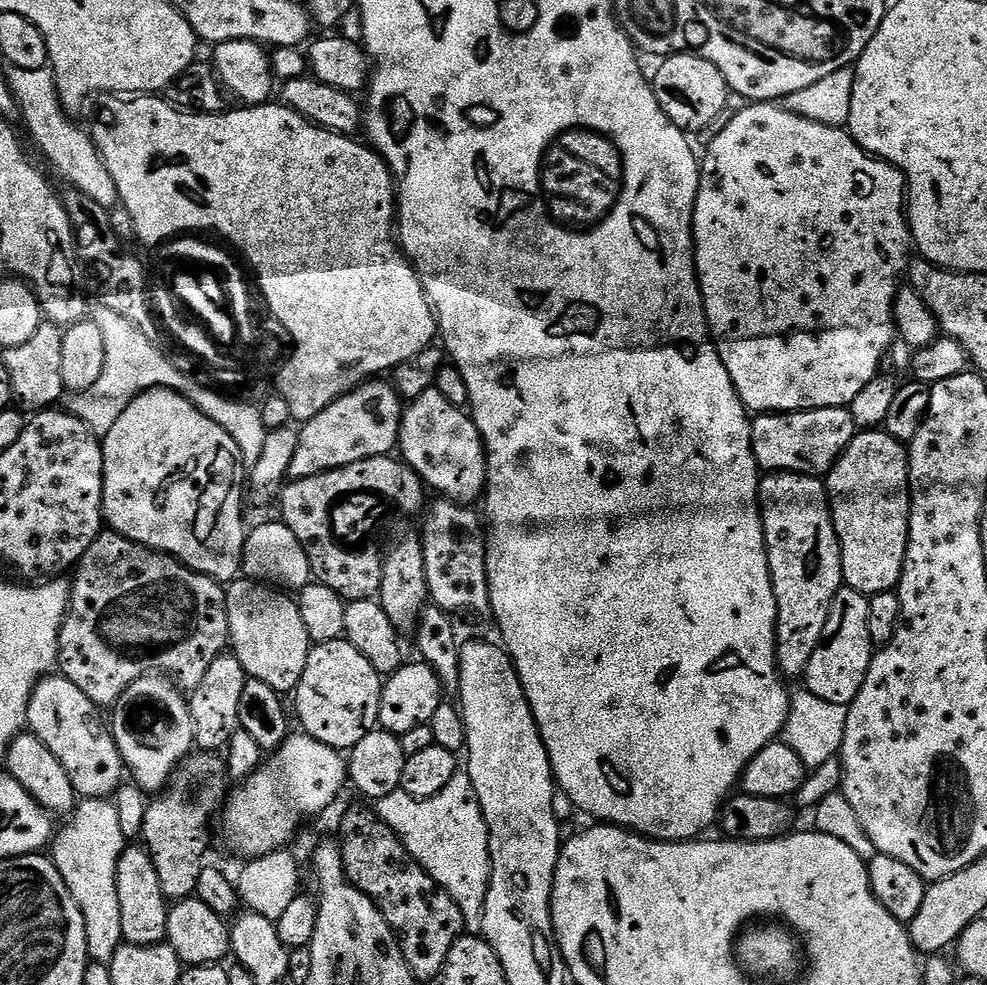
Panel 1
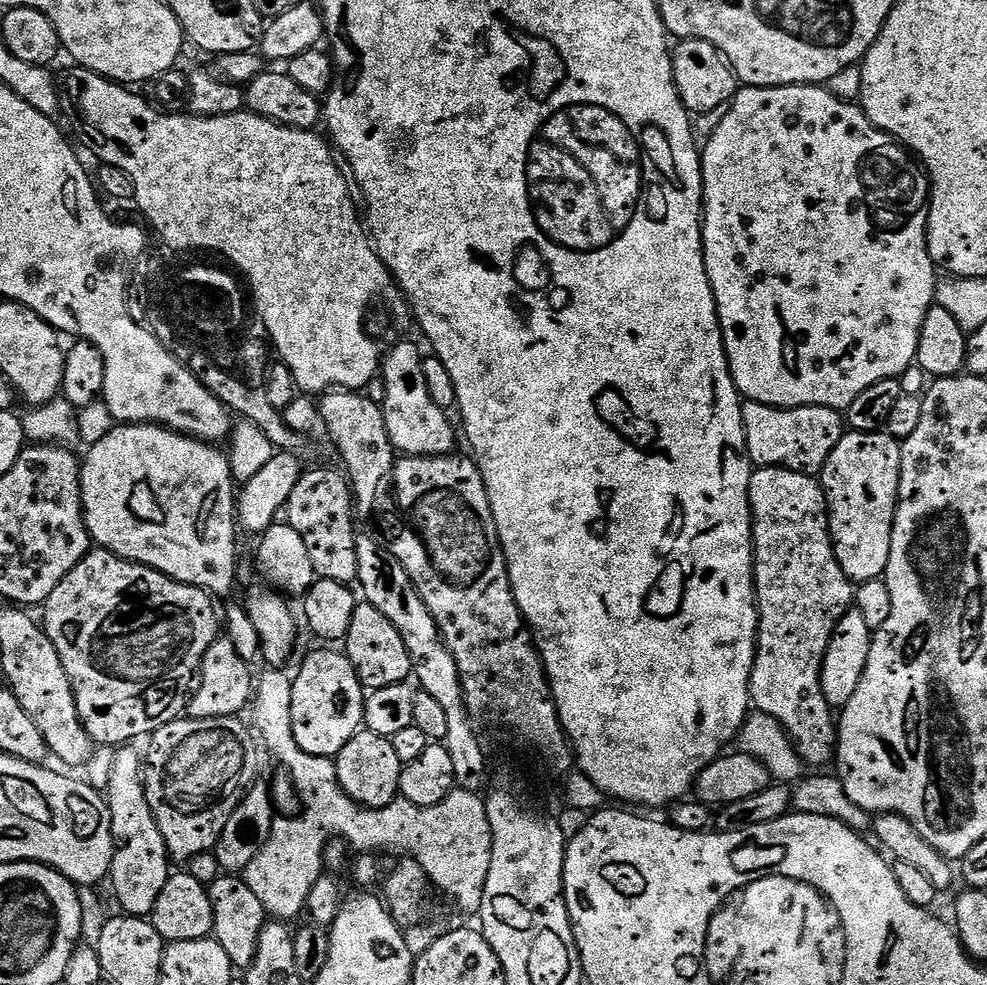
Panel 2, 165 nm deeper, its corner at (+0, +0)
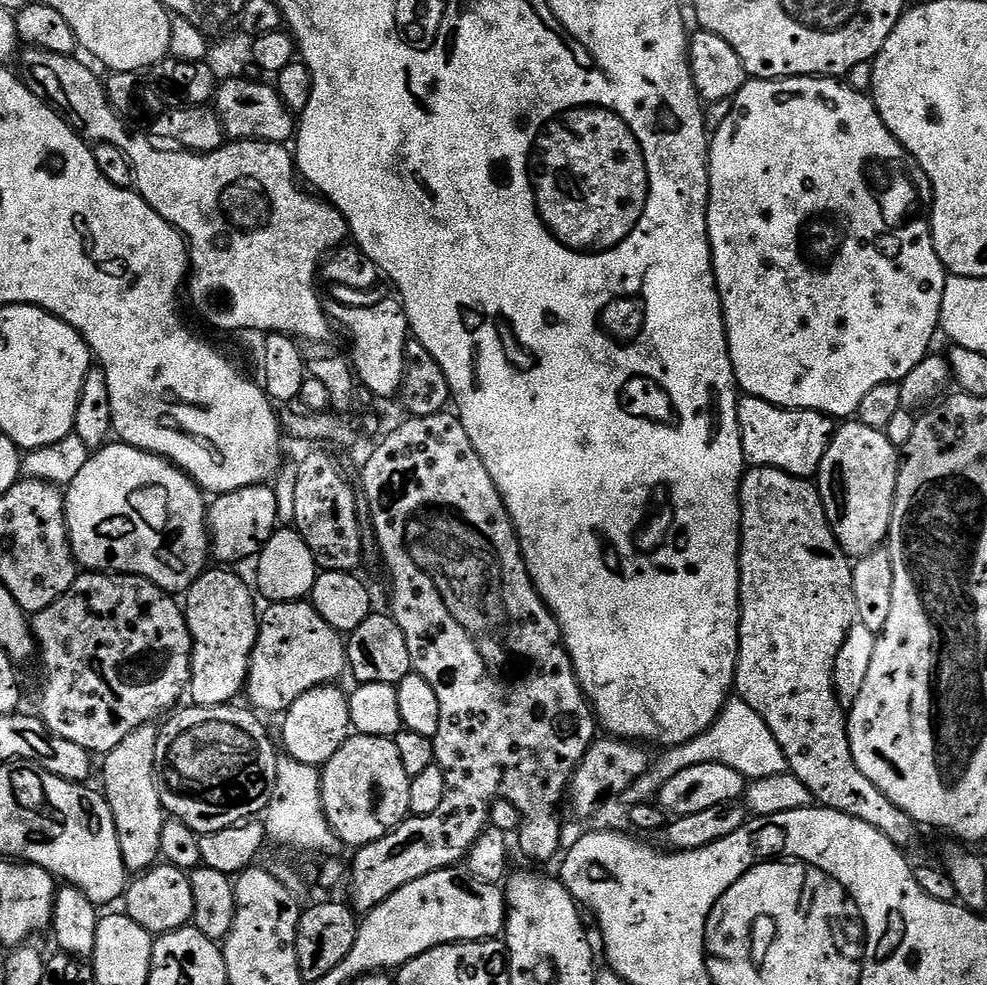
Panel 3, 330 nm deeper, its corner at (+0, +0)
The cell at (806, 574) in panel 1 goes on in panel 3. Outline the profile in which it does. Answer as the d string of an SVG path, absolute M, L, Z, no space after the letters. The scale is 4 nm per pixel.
M752 466L745 471L744 479L740 482L740 649L736 659L735 695L749 704L764 719L766 726L770 726L770 734L778 738L778 746L782 746L782 754L786 754L788 771L799 778L802 786L806 786L806 790L810 790L812 799L817 805L833 808L842 814L850 814L850 818L858 818L866 822L866 826L874 826L874 830L886 834L886 838L890 838L890 842L898 846L898 850L908 859L909 864L919 866L929 859L928 848L920 837L921 825L912 820L910 814L906 814L906 810L898 810L898 806L894 806L890 798L886 798L886 794L882 794L882 790L878 790L878 786L874 786L874 782L870 782L870 778L866 778L866 774L858 770L848 741L846 712L841 708L840 700L836 697L836 687L832 684L838 650L842 650L842 642L846 642L846 634L858 622L856 618L858 602L854 602L852 569L850 557L840 549L834 538L832 527L826 518L819 487L815 483L798 476L791 476L777 468Z

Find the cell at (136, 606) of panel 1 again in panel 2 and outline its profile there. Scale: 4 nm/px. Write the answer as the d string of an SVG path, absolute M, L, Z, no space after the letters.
M99 546L88 551L82 558L82 562L78 562L78 566L74 566L74 570L70 570L70 574L66 574L66 578L62 578L58 586L54 586L54 594L50 594L50 598L42 605L42 611L44 611L42 627L47 632L50 642L54 642L54 650L58 650L58 658L62 658L62 666L72 683L72 693L76 696L76 709L80 715L80 721L90 734L93 745L124 746L129 742L136 742L132 740L138 739L139 736L151 737L152 733L157 732L162 726L181 719L185 715L188 702L192 699L193 691L200 679L200 663L206 658L206 650L210 650L210 646L222 632L222 616L219 611L216 613L215 603L217 604L217 601L203 588L195 588L189 584L171 580L169 576L158 570L147 568L144 564L136 564L132 560L123 560L107 548Z

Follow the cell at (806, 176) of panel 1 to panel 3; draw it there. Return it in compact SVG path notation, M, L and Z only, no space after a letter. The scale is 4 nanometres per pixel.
M781 76L778 80L745 79L743 86L732 97L732 109L729 117L722 122L722 126L716 131L710 140L710 159L708 162L708 243L712 246L712 271L716 274L716 286L720 290L720 303L724 309L724 327L728 334L728 356L732 359L732 373L736 376L736 383L741 393L750 396L767 397L768 392L780 392L783 388L792 388L796 384L796 375L800 380L808 384L808 392L800 396L801 405L807 406L813 412L823 412L833 418L852 418L856 416L858 406L874 386L883 384L895 384L906 378L918 362L922 362L929 355L932 339L938 335L940 325L940 311L943 304L943 288L947 284L949 273L944 264L938 258L936 247L932 241L932 225L930 223L930 205L934 199L932 181L925 172L920 169L916 159L909 154L900 144L899 140L884 125L884 119L876 108L876 101L871 95L855 92L850 85L844 84L843 79L829 78L827 76Z

